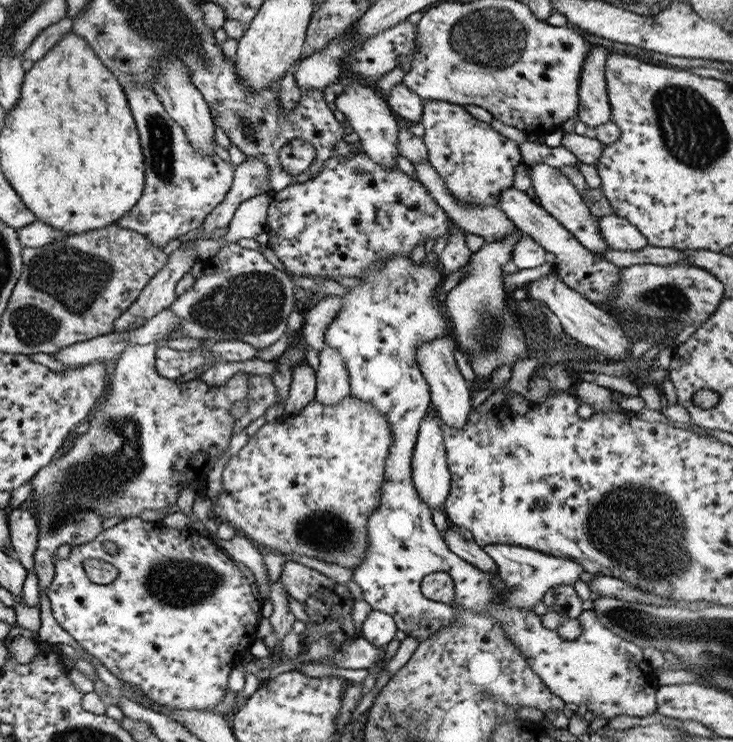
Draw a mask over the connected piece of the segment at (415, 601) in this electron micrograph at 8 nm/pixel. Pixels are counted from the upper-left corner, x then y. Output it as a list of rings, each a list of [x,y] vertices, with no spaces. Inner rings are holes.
[[[395,256],[385,262],[376,262],[374,266],[364,270],[359,278],[359,284],[349,288],[349,293],[341,297],[343,299],[341,310],[324,332],[325,346],[334,348],[344,360],[350,394],[362,400],[362,403],[371,403],[378,413],[386,418],[392,436],[392,443],[385,459],[384,480],[379,487],[379,503],[373,513],[369,513],[365,523],[365,557],[361,558],[361,564],[351,569],[352,582],[359,586],[363,601],[372,610],[387,613],[394,621],[397,630],[404,632],[407,637],[417,639],[419,643],[437,634],[437,630],[441,628],[451,628],[451,624],[459,618],[458,614],[461,611],[483,613],[489,620],[497,620],[505,636],[509,637],[518,650],[526,656],[526,661],[533,672],[564,703],[585,704],[586,710],[592,712],[594,716],[607,719],[619,714],[649,716],[656,710],[656,692],[660,685],[655,677],[654,666],[647,662],[637,645],[623,640],[601,625],[592,609],[584,610],[575,619],[581,634],[575,640],[563,640],[557,635],[556,630],[549,631],[543,628],[540,618],[533,611],[520,610],[504,604],[491,585],[495,572],[481,572],[447,549],[442,536],[437,533],[437,528],[433,525],[431,511],[419,500],[417,490],[413,489],[410,467],[412,450],[418,426],[426,414],[428,404],[431,403],[429,385],[415,362],[416,346],[421,341],[443,337],[448,330],[448,320],[444,317],[442,297],[439,295],[444,274],[439,265],[431,265],[429,259],[424,259],[420,264],[413,264],[408,257]],[[431,572],[447,572],[451,577],[454,592],[451,604],[432,601],[418,591],[421,578]]]

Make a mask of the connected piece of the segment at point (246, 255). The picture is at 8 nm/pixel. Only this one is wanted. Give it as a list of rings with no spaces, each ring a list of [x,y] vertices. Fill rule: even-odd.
[[[238,243],[224,244],[215,256],[201,261],[202,274],[194,280],[193,288],[176,295],[175,300],[168,306],[175,316],[178,316],[178,327],[169,335],[163,336],[157,346],[166,346],[165,342],[172,338],[187,336],[195,340],[240,340],[250,344],[253,348],[262,349],[273,344],[287,331],[288,314],[295,309],[293,290],[294,285],[287,274],[271,265],[259,251],[242,248]]]

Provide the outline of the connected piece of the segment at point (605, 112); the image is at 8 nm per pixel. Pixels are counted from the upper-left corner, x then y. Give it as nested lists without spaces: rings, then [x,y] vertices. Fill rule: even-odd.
[[[591,44],[579,78],[577,120],[590,132],[610,120],[610,106],[603,80],[603,66],[608,55],[605,46]]]

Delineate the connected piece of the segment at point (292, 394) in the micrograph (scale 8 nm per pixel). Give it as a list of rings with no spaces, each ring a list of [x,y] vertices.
[[[304,360],[292,367],[290,387],[284,402],[284,411],[279,420],[294,417],[308,402],[314,399],[315,383],[314,371]]]

